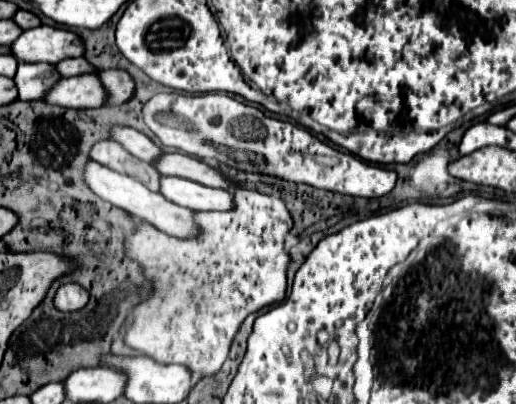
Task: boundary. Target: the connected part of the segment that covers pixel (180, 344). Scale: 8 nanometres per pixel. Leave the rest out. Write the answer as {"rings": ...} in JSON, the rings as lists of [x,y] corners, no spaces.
{"rings":[[[243,188],[235,190],[233,198],[237,208],[231,212],[197,214],[197,224],[203,230],[199,238],[177,240],[159,232],[147,222],[139,222],[139,232],[133,232],[133,236],[127,238],[127,256],[139,260],[153,284],[151,300],[141,302],[131,312],[133,326],[125,334],[125,342],[131,348],[155,358],[157,362],[185,364],[193,374],[211,376],[219,372],[227,360],[231,342],[247,314],[285,298],[285,270],[289,264],[289,254],[283,248],[283,240],[293,226],[285,202],[275,196],[265,196]]]}

